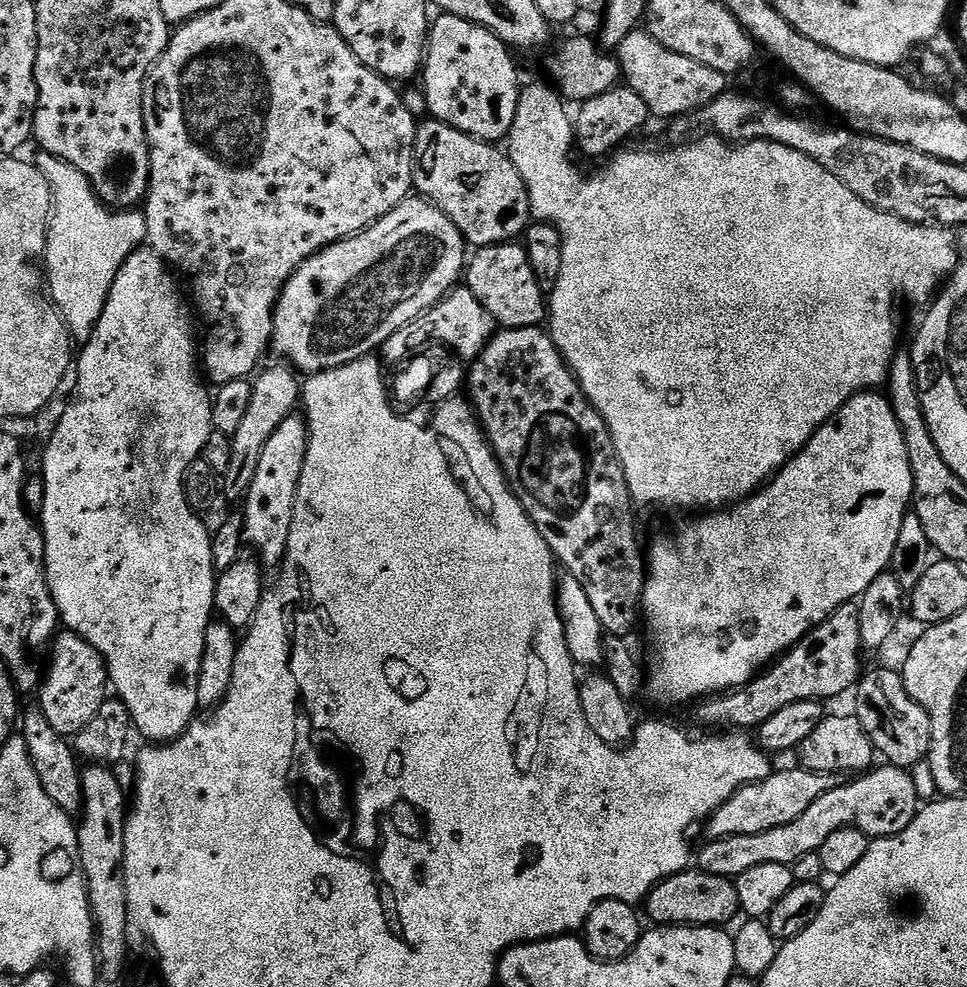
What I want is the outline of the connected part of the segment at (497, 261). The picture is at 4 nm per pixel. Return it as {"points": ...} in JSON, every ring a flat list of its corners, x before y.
{"points":[[523,243,475,249,466,264,466,286,474,298,486,306,490,318,494,318,501,329,535,328,545,323,546,292,534,274,534,266,530,266,528,250]]}

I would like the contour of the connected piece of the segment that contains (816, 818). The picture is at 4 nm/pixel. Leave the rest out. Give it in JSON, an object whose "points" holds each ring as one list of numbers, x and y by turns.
{"points":[[895,766,883,767,873,767,865,773,849,779,842,786,822,794,822,798,818,798,818,802,814,802,814,806,810,806,810,810,806,810,806,814,802,814,802,818,794,818,794,822,790,822,790,826,778,826,774,830,766,830,762,834,738,834,737,836,727,836,721,840,709,839,708,845,698,852,698,860,700,856,699,871,708,872,712,876,735,878,746,874,746,870,750,870,750,866,762,866,762,862,778,862,790,866,794,862,798,862,798,858,802,858,802,854,819,852,822,842,826,842,826,838,830,838,830,834,843,828,857,828,858,831,865,832,870,838,897,836,899,832,906,830,906,826,910,826,910,822,914,822,916,813,922,807,922,801,918,790,914,790,914,778,911,771]]}

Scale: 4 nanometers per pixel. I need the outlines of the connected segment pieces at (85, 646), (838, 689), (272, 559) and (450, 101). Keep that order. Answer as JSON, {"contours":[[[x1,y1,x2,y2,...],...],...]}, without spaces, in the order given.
{"contours":[[[61,631,50,646,52,660,46,668,38,689,38,707,50,721,50,726,66,738,74,738,84,729,108,698,108,669,94,646,76,632]],[[844,604,831,618,807,632,755,680,743,688,733,688,730,692,699,701,695,705,696,720,708,728,704,730,756,730,766,722,766,718,774,718,782,706,790,706,790,702,829,702,843,692,851,693,862,676,860,652,863,648,857,605]],[[293,414,270,434,266,450,262,450,262,462,258,462,258,474,242,504,244,518,243,539,250,545,265,569,279,569,284,562,286,546,290,538,290,522,294,518,294,502,298,494,298,482,302,478,302,466,308,449,308,422,303,415]],[[440,14,437,17,428,30,422,69,424,100,432,111,429,112,431,119,440,120,476,140,507,141,522,87,520,72,512,61,513,53,489,28,457,16]]]}

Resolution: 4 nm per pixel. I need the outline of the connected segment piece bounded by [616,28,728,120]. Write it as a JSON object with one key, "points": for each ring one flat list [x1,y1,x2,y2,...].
{"points":[[642,28,632,31,616,50,617,60,625,83,646,102,649,113,672,120,704,108,728,88,723,72,710,69,685,55,667,50]]}

